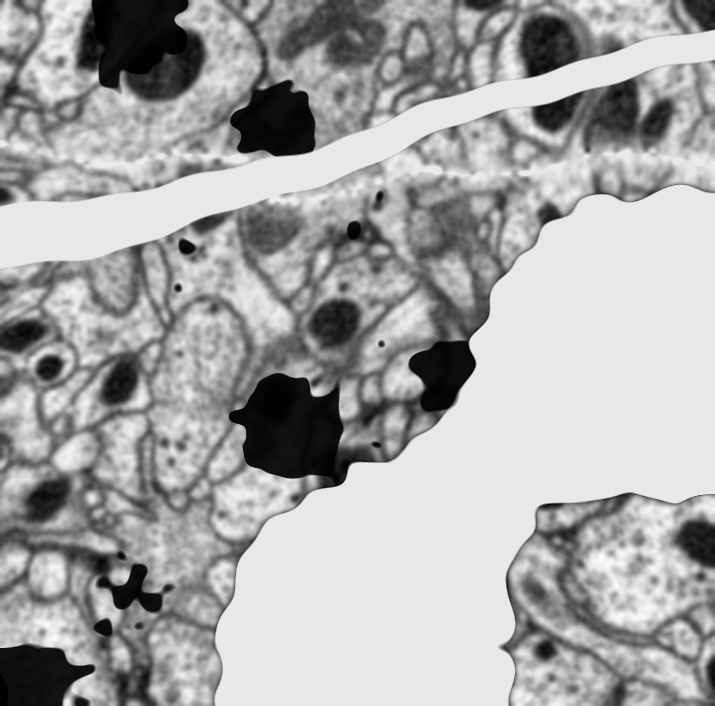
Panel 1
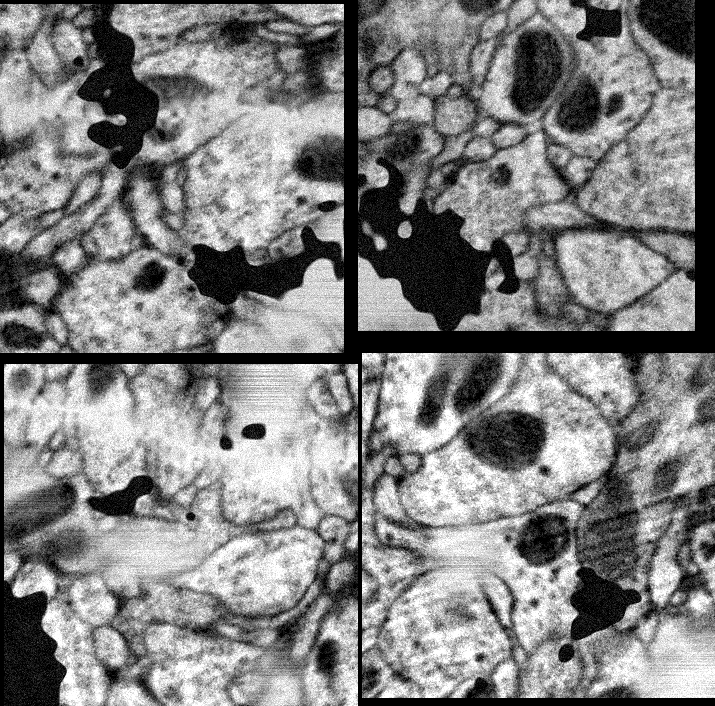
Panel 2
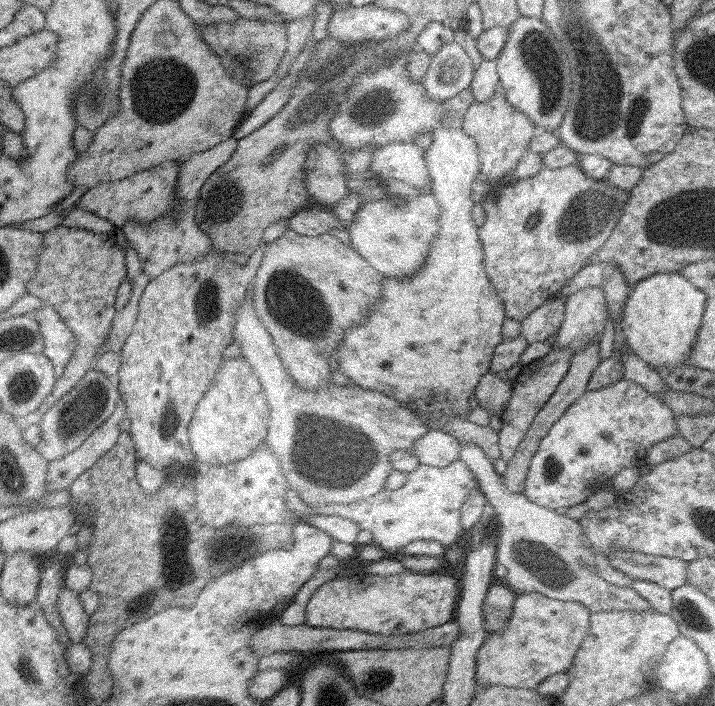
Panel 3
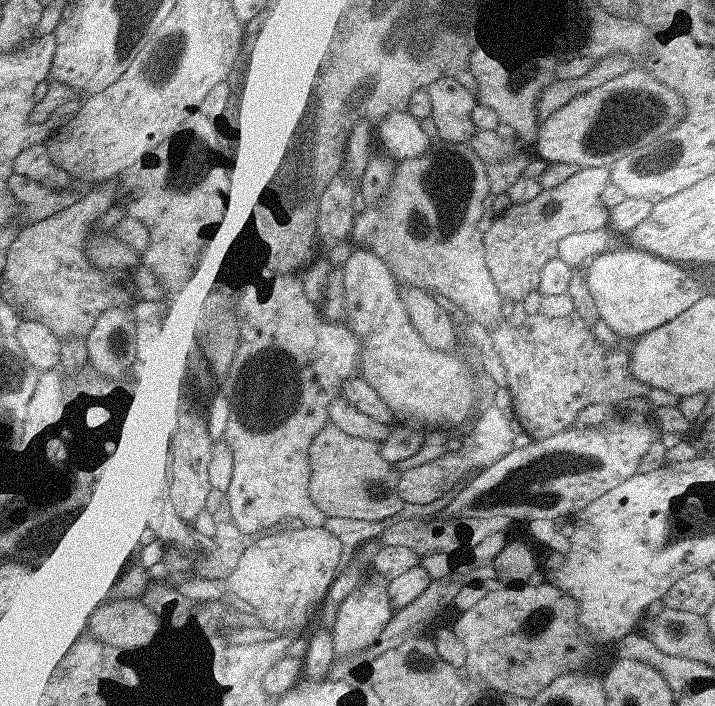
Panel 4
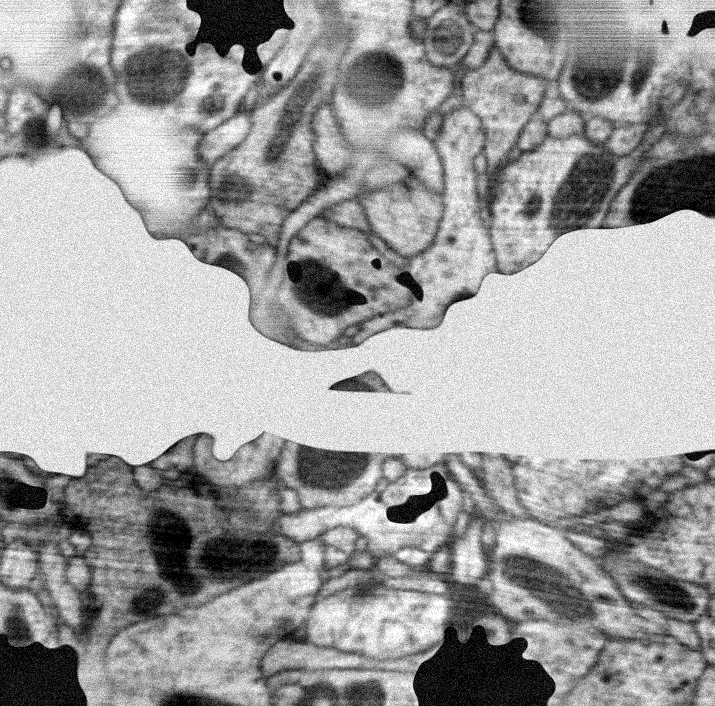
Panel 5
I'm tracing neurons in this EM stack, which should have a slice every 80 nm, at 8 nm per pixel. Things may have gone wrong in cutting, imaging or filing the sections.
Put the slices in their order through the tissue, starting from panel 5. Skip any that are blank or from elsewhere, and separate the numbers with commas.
5, 3, 1, 2, 4

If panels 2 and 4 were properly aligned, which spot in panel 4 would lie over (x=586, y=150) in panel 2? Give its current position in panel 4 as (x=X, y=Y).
(x=650, y=189)

